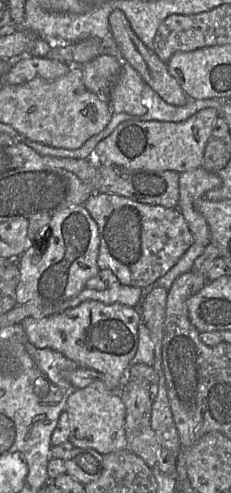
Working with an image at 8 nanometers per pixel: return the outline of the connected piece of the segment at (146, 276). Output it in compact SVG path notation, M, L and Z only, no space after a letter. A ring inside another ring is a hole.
M101 192L92 194L84 206L98 224L98 266L111 270L121 284L141 288L152 286L195 243L188 223L178 208L149 205Z

